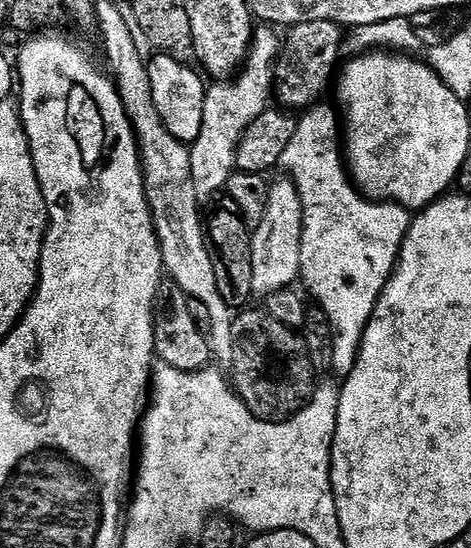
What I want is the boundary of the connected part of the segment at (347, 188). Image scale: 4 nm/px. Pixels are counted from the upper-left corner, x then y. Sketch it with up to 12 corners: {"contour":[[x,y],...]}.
{"contour":[[339,109],[298,116],[300,280],[354,368],[412,212],[359,191]]}

